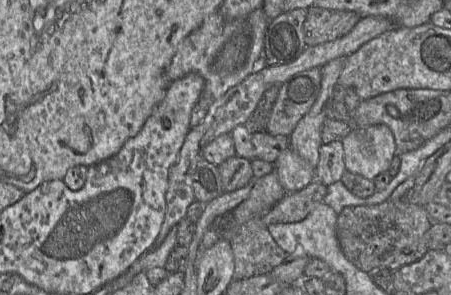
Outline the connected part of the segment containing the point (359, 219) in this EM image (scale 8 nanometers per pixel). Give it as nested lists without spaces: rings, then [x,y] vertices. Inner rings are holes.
[[[390,200],[373,206],[345,207],[337,215],[336,233],[339,245],[345,257],[358,270],[370,274],[377,269],[394,271],[402,266],[412,264],[420,260],[428,251],[426,233],[432,226],[433,221],[425,208],[416,204],[406,207],[396,207]]]

